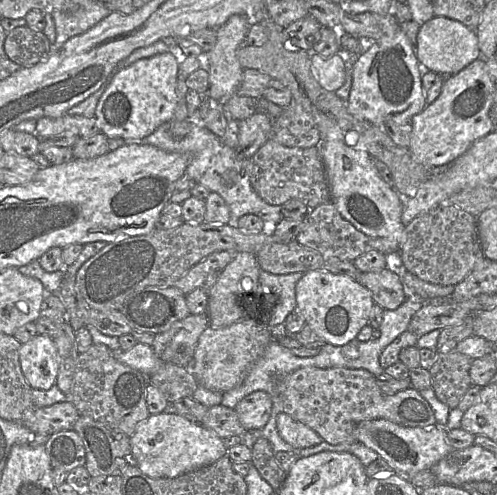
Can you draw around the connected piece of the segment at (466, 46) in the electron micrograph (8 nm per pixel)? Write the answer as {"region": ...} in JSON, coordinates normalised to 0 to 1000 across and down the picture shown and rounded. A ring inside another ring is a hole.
{"region":[[[873,32],[847,51],[837,87],[837,113],[855,143],[893,154],[922,147],[968,115],[958,63],[938,51],[889,32]]]}

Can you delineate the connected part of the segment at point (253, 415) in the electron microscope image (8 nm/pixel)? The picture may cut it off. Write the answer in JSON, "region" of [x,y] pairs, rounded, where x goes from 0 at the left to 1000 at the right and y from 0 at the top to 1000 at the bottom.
{"region":[[[513,790],[485,806],[471,828],[497,871],[525,871],[543,844],[547,808],[539,794]]]}

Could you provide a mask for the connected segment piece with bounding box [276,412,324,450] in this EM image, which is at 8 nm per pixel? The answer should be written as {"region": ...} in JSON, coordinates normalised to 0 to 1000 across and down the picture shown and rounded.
{"region":[[[571,832],[557,838],[555,855],[565,885],[594,909],[630,903],[652,891],[632,869]]]}

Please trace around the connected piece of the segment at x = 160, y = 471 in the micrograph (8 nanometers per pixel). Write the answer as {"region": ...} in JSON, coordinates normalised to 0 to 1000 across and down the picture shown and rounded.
{"region":[[[346,834],[300,838],[262,883],[268,935],[306,968],[352,966],[419,941],[457,919],[447,885],[406,857]]]}

